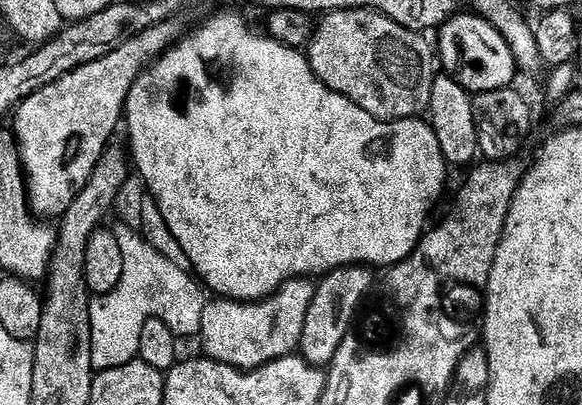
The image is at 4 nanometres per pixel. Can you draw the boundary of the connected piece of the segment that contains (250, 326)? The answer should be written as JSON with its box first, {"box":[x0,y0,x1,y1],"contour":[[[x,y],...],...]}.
{"box":[200,279,315,371],"contour":[[[306,279],[287,281],[271,297],[263,297],[261,301],[211,300],[204,311],[200,334],[205,356],[247,371],[291,356],[298,349],[304,315],[314,298],[315,286],[310,284]]]}

